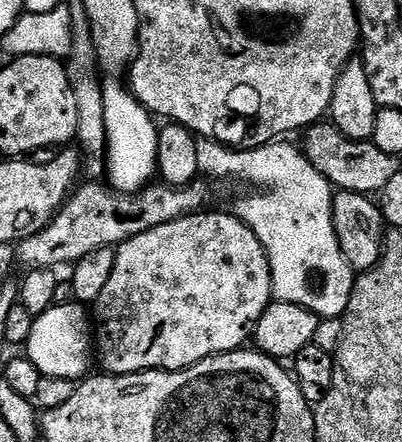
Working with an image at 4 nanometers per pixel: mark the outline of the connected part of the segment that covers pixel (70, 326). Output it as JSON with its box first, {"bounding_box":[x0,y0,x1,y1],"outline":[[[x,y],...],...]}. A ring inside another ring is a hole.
{"bounding_box":[20,268,91,381],"outline":[[[49,268],[32,269],[25,278],[25,287],[20,287],[20,305],[26,306],[37,316],[32,324],[31,336],[25,345],[25,354],[39,368],[42,377],[56,376],[60,379],[78,381],[88,373],[86,370],[89,358],[91,362],[91,348],[90,345],[89,348],[87,346],[86,307],[78,302],[54,306],[55,284],[59,278],[53,274],[56,273]],[[45,309],[47,310],[44,312]]]}

